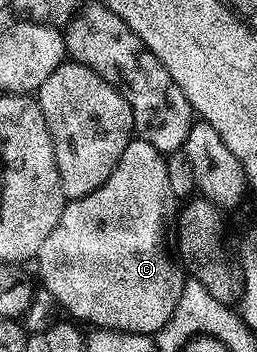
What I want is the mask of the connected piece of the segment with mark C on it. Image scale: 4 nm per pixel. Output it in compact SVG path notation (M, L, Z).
M132 137L131 143L125 148L125 152L121 152L119 167L115 169L113 176L109 176L109 180L101 188L97 188L97 192L89 192L89 196L70 199L64 205L61 220L57 220L57 228L53 228L53 232L49 232L45 244L41 244L37 255L39 278L43 281L40 282L42 289L48 290L55 297L56 303L62 309L64 306L72 314L68 314L72 319L78 320L80 323L88 322L91 328L154 336L165 324L165 320L169 320L169 316L173 316L173 308L177 308L177 300L181 300L181 288L185 281L185 274L180 263L173 257L172 251L171 254L167 251L169 223L176 217L176 214L177 200L173 196L173 188L169 188L169 168L164 151L153 148L153 144L149 144L144 138Z

